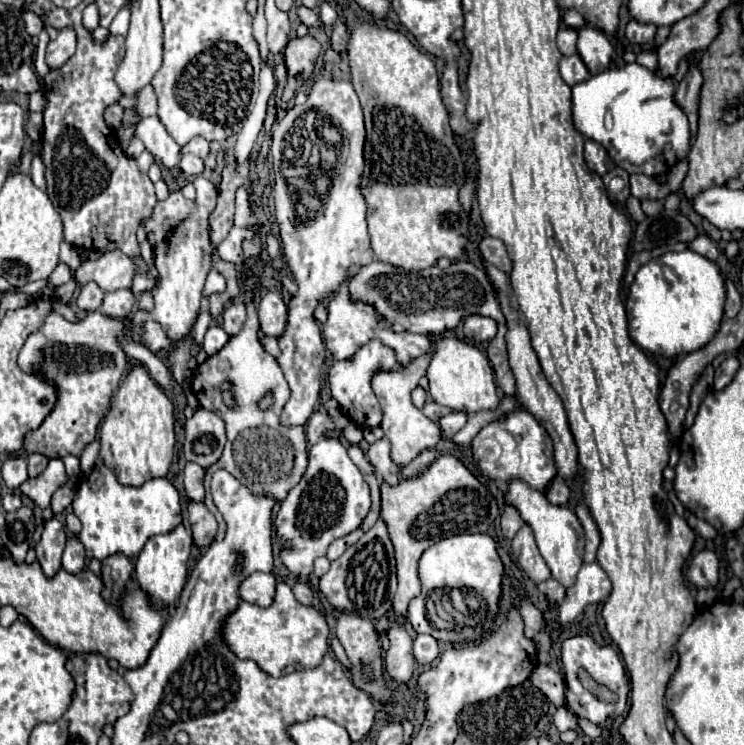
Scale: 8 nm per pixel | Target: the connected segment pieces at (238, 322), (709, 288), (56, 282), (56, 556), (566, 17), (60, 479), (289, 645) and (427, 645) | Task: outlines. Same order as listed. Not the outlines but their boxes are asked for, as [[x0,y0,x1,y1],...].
[[222,302,246,336],[626,250,726,356],[48,262,70,288],[36,518,66,576],[562,10,586,28],[20,460,66,508],[224,582,330,676],[412,634,438,666]]

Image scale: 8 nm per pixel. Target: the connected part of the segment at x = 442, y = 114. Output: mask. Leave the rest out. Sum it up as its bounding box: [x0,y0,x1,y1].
[346,10,482,270]

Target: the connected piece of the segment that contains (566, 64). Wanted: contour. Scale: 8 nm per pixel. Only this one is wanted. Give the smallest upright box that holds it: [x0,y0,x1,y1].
[560,54,590,86]

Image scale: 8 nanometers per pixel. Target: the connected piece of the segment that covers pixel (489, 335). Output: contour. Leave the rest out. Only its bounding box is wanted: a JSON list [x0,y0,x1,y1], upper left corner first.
[464,316,498,342]

